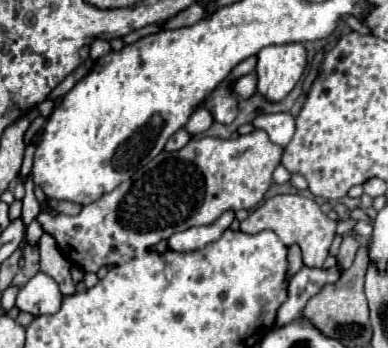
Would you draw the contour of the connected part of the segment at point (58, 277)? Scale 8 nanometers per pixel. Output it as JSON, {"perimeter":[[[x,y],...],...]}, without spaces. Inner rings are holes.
{"perimeter":[[[43,233],[43,237],[39,239],[39,253],[41,253],[41,271],[59,283],[59,289],[63,295],[75,293],[75,283],[69,273],[71,261],[61,255],[53,235]]]}

